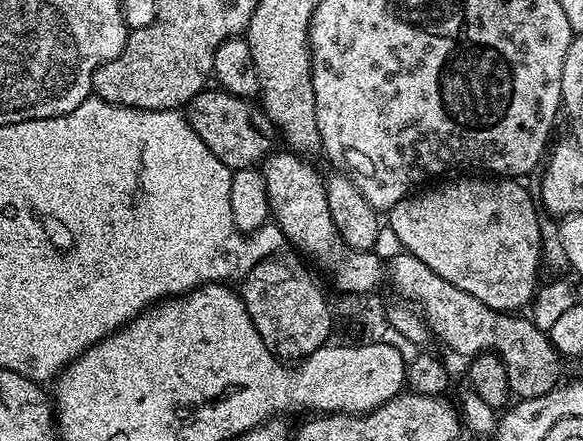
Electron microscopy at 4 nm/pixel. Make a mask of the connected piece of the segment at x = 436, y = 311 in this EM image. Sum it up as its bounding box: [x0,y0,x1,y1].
[387,252,563,399]

